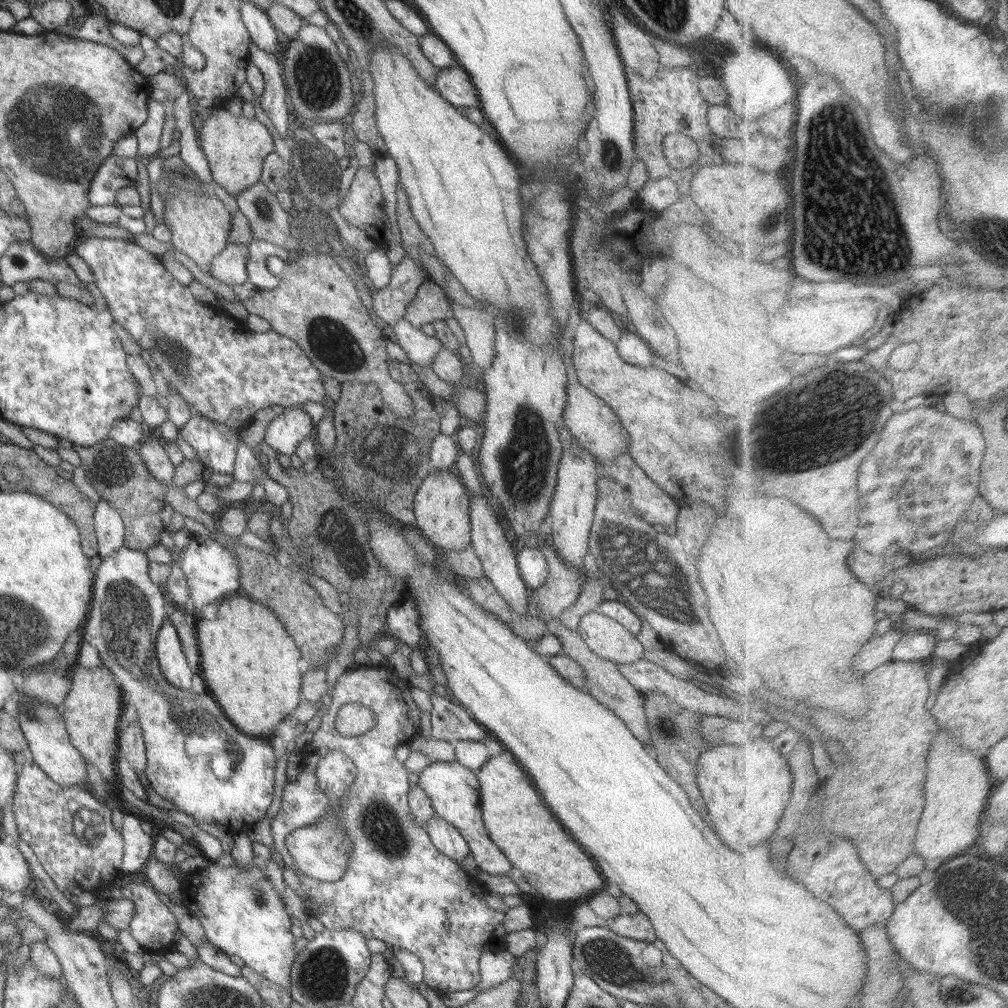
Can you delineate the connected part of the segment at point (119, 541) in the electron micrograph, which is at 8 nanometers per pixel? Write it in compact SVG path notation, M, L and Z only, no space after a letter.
M102 498L95 506L93 519L97 536L98 555L105 559L124 546L126 526L124 526L124 520L118 514L118 510L115 510Z

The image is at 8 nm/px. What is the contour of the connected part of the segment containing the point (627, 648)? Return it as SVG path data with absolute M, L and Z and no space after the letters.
M598 610L581 616L577 631L592 652L616 664L632 664L644 656L636 635Z

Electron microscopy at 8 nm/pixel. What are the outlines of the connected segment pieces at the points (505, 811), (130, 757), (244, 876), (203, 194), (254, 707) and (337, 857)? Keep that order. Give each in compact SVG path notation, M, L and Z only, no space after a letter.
M503 750L499 755L490 757L488 762L475 771L480 781L478 788L479 804L482 809L482 821L491 840L500 848L500 851L512 864L514 873L532 885L535 893L548 900L576 900L578 898L590 898L596 893L602 892L608 883L599 871L596 862L576 844L576 840L564 826L556 820L556 816L548 810L542 795L538 793L532 782L532 778L516 761L516 757L510 751Z
M138 718L119 730L119 756L126 758L134 772L144 774L147 766L145 742Z
M254 860L250 866L246 867L220 866L217 862L208 861L206 867L192 872L192 874L186 874L180 894L190 894L198 903L198 906L184 904L184 907L190 911L193 917L200 920L205 932L205 939L227 955L240 956L246 967L259 973L273 984L290 989L291 969L294 960L299 956L294 951L295 936L290 932L293 926L292 916L281 896L274 889L272 882L266 877L264 867L257 866Z
M172 178L178 186L180 186L180 192L168 194L168 196L162 197L164 202L163 217L164 223L172 233L171 242L174 248L192 258L194 262L200 267L202 272L210 273L210 264L212 260L226 248L228 242L228 234L230 234L231 228L231 216L225 204L214 194L214 190L210 187L210 184L203 184L200 186L198 192L194 192L194 184L192 182L186 182L186 178Z
M241 593L228 600L222 599L218 618L214 620L198 618L196 630L200 653L198 673L207 692L216 699L222 710L226 712L226 716L232 720L232 724L238 726L238 730L253 737L272 738L278 724L293 714L302 699L303 673L297 664L302 654L292 636L286 631L286 625L278 619L278 615L272 609Z
M326 816L316 826L298 828L286 838L289 854L293 857L298 874L308 876L320 882L335 882L341 880L349 864L351 841L345 836L345 831L338 828L338 818Z

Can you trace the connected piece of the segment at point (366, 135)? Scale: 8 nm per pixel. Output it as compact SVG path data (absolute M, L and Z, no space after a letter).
M363 77L362 99L356 106L357 113L350 118L350 124L358 140L368 144L374 152L386 154L388 147L383 142L380 131L376 128L374 85L374 81L370 78Z

